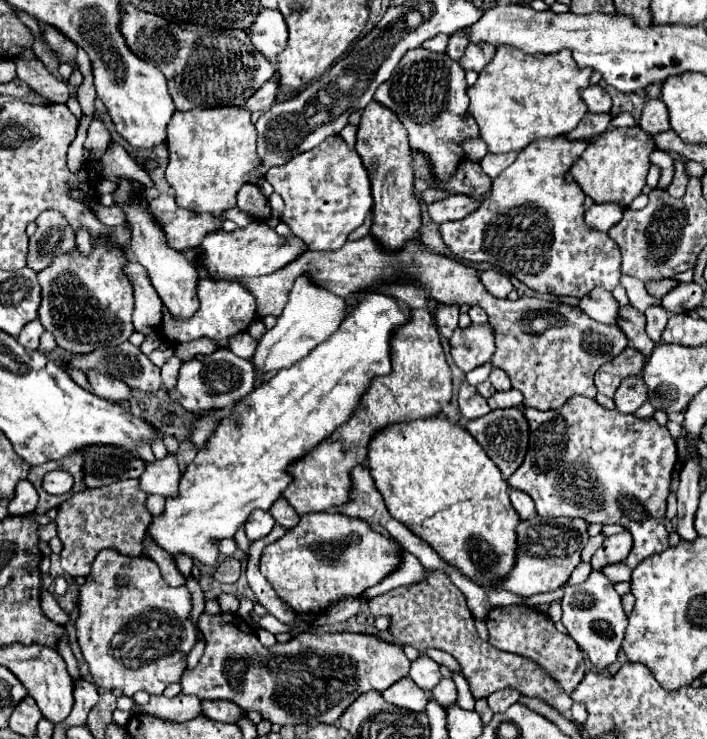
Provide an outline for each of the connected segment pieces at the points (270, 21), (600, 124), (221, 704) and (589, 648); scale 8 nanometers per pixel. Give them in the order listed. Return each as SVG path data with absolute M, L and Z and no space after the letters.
M262 8L248 34L256 50L270 60L274 60L288 42L288 30L284 24L284 16L280 16L280 10Z
M606 112L606 114L586 114L582 118L582 122L568 134L568 138L576 138L576 140L590 140L590 138L596 138L600 134L604 134L610 126L610 120L612 120L612 114Z
M204 700L202 712L210 720L220 720L220 722L236 722L236 718L242 714L242 710L228 700Z
M592 570L586 582L566 586L562 598L562 624L570 632L572 640L580 646L580 650L592 660L592 664L606 668L616 660L624 630L628 626L628 616L622 610L620 596L616 594L612 582L602 572Z

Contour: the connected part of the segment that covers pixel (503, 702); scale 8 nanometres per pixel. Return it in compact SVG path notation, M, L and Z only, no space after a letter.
M504 688L504 690L498 690L494 694L490 694L486 700L488 700L488 706L492 712L504 712L506 708L510 708L514 702L520 700L520 692L514 690L514 688Z

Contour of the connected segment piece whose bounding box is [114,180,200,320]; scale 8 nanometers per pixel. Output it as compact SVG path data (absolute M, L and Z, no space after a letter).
M122 180L118 184L118 190L114 192L114 200L116 200L118 206L124 208L126 216L128 216L128 224L132 226L130 252L134 254L134 260L138 260L148 270L150 282L152 282L154 290L158 292L162 304L172 314L172 318L188 320L190 316L196 314L196 308L200 308L200 300L196 300L196 284L200 280L200 274L198 274L196 266L182 252L172 250L164 242L166 240L164 232L152 220L152 214L148 212L148 202L136 202L136 200L132 202L132 186L128 184L128 180Z

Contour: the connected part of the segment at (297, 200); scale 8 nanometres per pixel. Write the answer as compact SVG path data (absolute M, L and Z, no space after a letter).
M330 136L320 146L312 148L310 152L298 154L288 164L272 166L266 172L266 180L272 184L274 192L280 194L286 202L286 210L282 214L282 222L286 222L292 232L302 238L308 246L308 250L336 250L342 248L348 240L348 234L356 230L366 214L372 208L372 190L370 190L370 178L366 174L366 168L358 156L356 150L348 148L342 136Z

